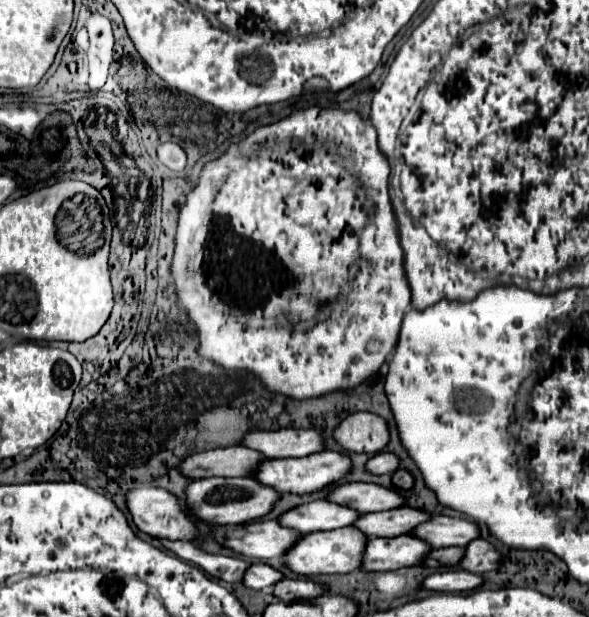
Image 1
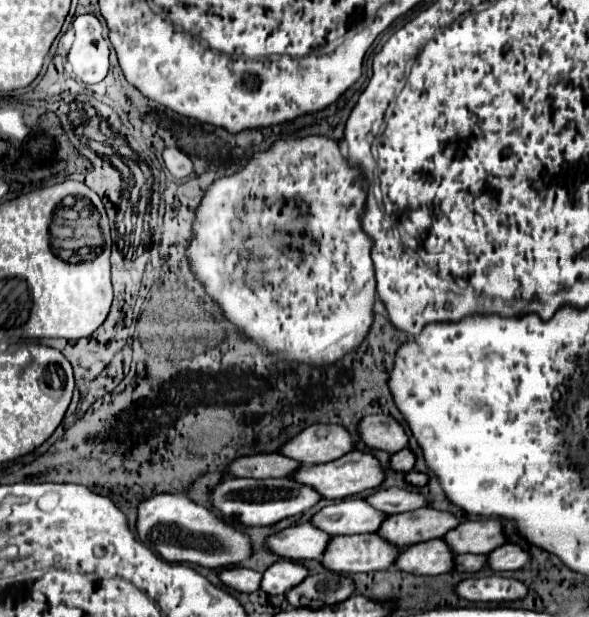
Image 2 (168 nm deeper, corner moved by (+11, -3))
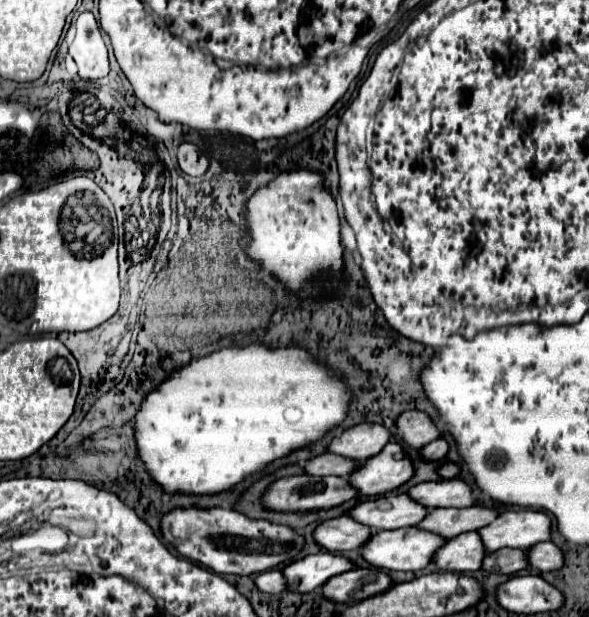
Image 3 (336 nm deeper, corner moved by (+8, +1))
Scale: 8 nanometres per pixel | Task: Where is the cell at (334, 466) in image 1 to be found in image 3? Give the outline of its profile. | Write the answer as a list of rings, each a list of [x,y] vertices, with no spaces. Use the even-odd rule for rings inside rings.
[[[389,443],[383,453],[363,461],[359,473],[349,477],[351,485],[359,489],[361,495],[385,495],[403,483],[407,483],[415,475],[415,467],[409,455],[403,451],[399,443]]]

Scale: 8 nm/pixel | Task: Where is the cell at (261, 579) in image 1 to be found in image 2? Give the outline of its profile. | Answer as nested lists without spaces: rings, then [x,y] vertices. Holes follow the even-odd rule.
[[[280,559],[264,571],[260,589],[270,595],[284,595],[288,589],[298,585],[306,575],[308,575],[308,571],[302,565],[298,565],[294,561]]]

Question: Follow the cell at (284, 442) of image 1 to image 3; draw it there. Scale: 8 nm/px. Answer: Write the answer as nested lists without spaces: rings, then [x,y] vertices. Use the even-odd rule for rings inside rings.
[[[361,423],[357,427],[343,431],[343,435],[339,435],[337,439],[333,439],[329,445],[329,451],[365,461],[375,453],[381,453],[381,449],[391,439],[393,439],[393,433],[387,427],[375,425],[375,423]]]

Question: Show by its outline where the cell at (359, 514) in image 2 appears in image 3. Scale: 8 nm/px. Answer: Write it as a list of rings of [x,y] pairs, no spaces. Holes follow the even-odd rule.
[[[387,495],[379,497],[375,501],[365,501],[355,505],[349,515],[355,517],[359,523],[369,525],[375,531],[383,529],[401,529],[401,527],[413,527],[427,517],[429,509],[425,505],[419,505],[413,497],[405,495]]]

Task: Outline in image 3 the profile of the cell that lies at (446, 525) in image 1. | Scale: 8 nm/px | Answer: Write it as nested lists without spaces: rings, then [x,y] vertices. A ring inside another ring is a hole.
[[[529,509],[505,511],[493,523],[479,529],[479,535],[489,551],[503,547],[529,549],[551,539],[551,519],[547,513],[533,513]]]

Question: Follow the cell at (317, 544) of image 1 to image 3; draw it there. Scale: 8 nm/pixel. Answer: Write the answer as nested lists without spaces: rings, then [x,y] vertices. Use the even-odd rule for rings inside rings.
[[[403,527],[403,529],[393,529],[393,531],[377,531],[361,549],[363,557],[367,563],[385,569],[385,571],[419,571],[431,565],[431,557],[435,557],[437,545],[445,543],[447,539],[423,531],[419,527]]]

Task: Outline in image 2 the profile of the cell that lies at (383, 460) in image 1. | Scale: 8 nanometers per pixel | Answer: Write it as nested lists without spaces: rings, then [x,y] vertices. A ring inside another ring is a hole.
[[[402,449],[390,457],[390,469],[392,471],[408,473],[408,471],[412,471],[412,467],[414,467],[414,455],[408,449]]]

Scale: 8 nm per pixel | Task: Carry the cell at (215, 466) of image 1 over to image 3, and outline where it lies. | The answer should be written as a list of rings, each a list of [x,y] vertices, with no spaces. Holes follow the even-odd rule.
[[[325,453],[309,461],[307,473],[309,475],[339,475],[339,477],[349,477],[359,469],[361,461],[335,455],[335,453]]]

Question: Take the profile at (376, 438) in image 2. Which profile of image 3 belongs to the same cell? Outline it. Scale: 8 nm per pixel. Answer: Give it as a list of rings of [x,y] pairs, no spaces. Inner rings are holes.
[[[407,411],[397,419],[397,433],[405,439],[409,447],[421,449],[421,445],[427,445],[441,437],[439,427],[433,423],[433,419],[423,411]]]

